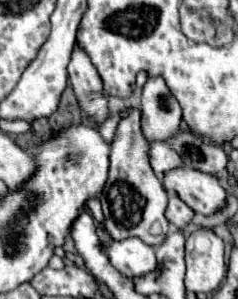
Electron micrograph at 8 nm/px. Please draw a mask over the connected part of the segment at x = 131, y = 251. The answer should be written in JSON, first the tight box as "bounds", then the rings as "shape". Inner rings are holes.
{"bounds":[102,237,156,277],"shape":[[[128,237],[122,241],[112,239],[110,243],[102,243],[102,251],[108,255],[112,267],[122,275],[138,277],[156,269],[154,247],[146,245],[138,237]]]}

